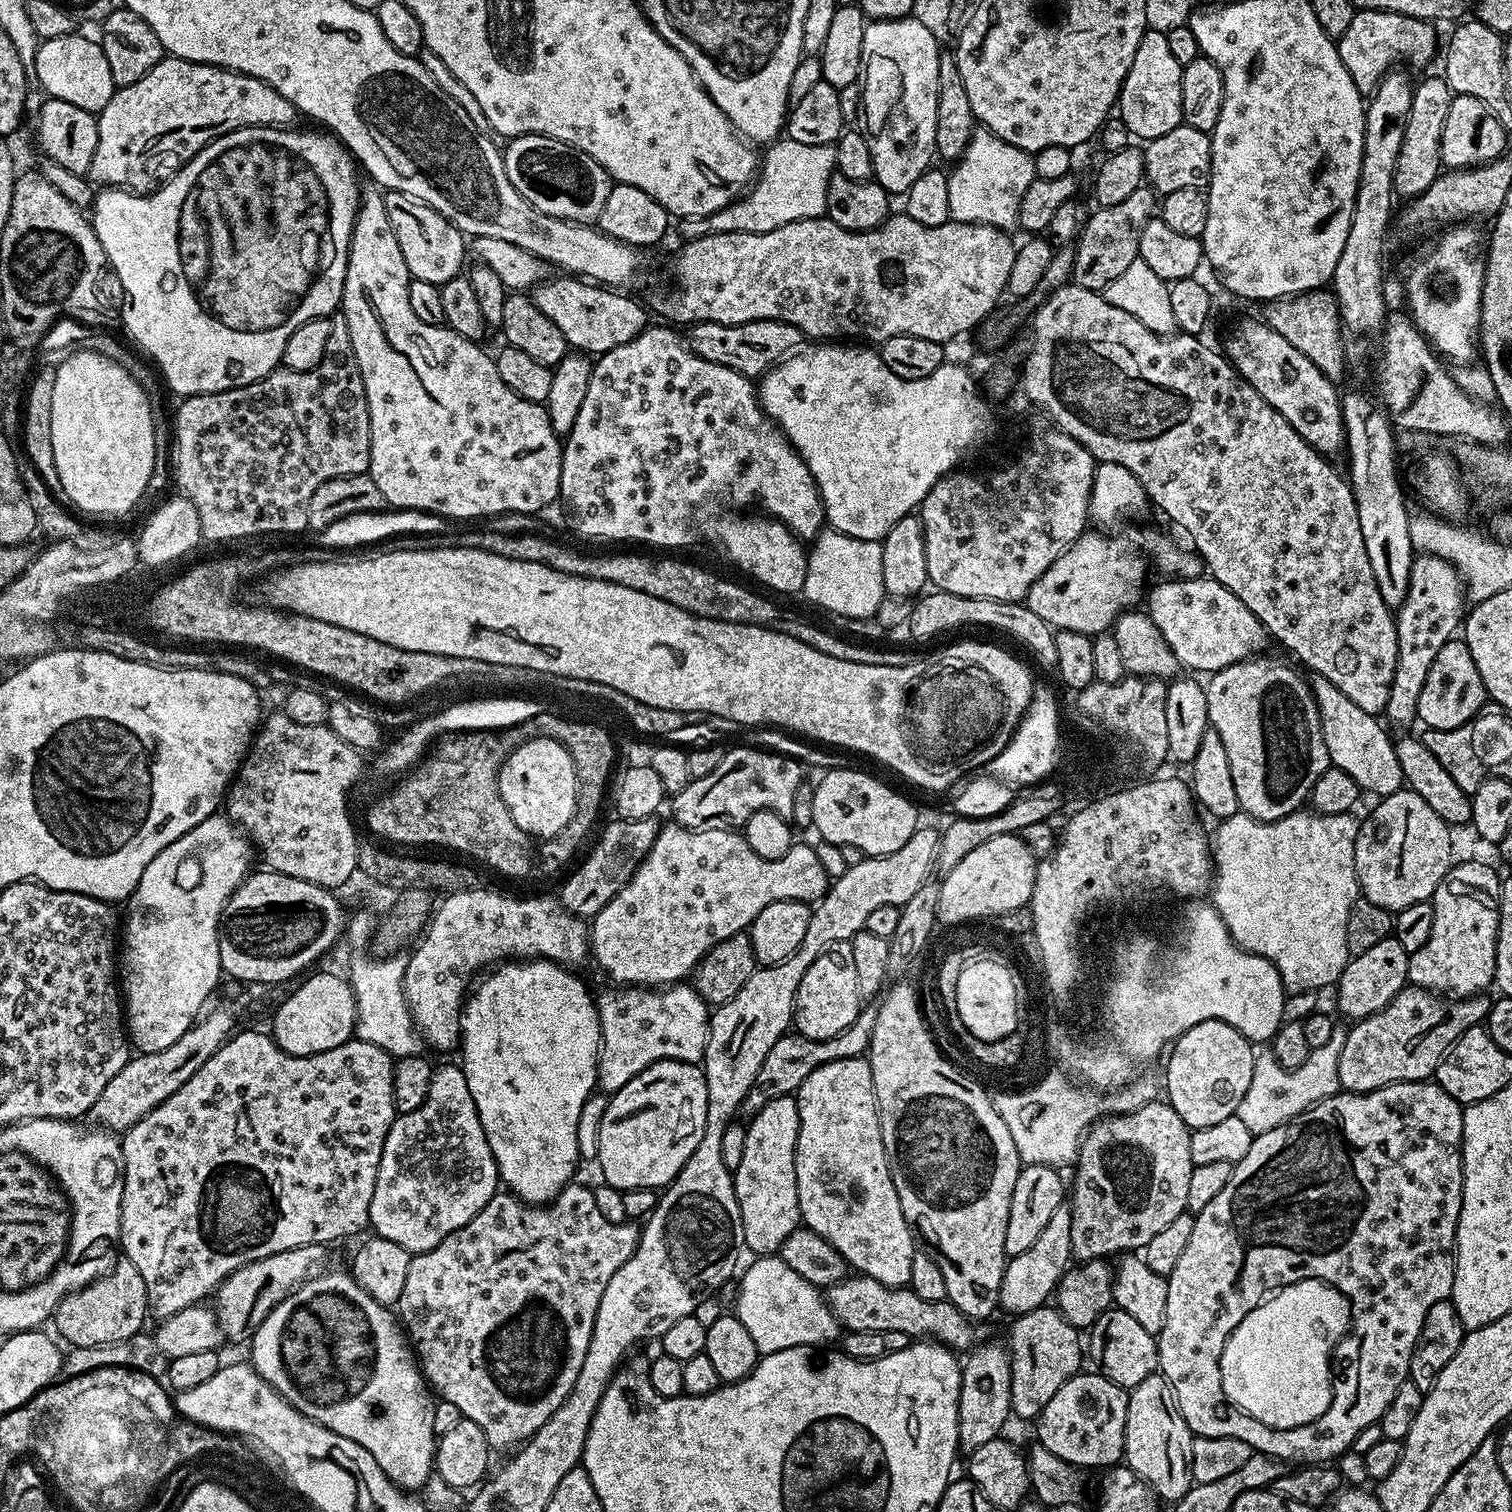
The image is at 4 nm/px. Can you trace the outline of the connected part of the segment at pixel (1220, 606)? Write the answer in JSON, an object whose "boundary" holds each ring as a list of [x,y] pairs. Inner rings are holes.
{"boundary":[[[1207,574],[1189,580],[1164,578],[1161,581],[1161,584],[1147,589],[1146,615],[1152,619],[1154,626],[1158,626],[1166,646],[1174,650],[1181,667],[1189,673],[1220,672],[1226,666],[1234,666],[1267,649],[1264,647],[1270,644],[1270,637],[1262,622],[1258,622],[1258,618],[1246,610],[1242,598],[1230,594],[1222,582]]]}

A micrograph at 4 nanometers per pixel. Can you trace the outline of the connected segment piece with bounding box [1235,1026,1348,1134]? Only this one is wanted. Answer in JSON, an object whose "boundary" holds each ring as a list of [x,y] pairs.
{"boundary":[[[1337,1026],[1330,1042],[1326,1042],[1326,1046],[1311,1049],[1306,1062],[1302,1062],[1302,1066],[1297,1068],[1283,1068],[1271,1054],[1257,1055],[1254,1078],[1250,1078],[1250,1090],[1246,1090],[1246,1098],[1242,1098],[1235,1114],[1242,1118],[1246,1130],[1254,1134],[1274,1130],[1274,1126],[1282,1126],[1307,1108],[1315,1106],[1319,1100],[1335,1096],[1341,1091],[1338,1058],[1342,1054],[1342,1046],[1347,1036],[1348,1028]]]}

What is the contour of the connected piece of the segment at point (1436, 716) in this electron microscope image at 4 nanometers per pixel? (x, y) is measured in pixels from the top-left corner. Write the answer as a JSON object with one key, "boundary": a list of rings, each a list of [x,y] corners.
{"boundary":[[[1463,639],[1448,640],[1446,646],[1438,650],[1438,658],[1434,658],[1430,674],[1426,674],[1426,686],[1422,686],[1422,694],[1418,694],[1416,715],[1419,723],[1424,723],[1425,729],[1454,730],[1476,719],[1485,707],[1484,700],[1486,704],[1484,683],[1478,674],[1478,666],[1474,666],[1474,658],[1470,658],[1470,650]]]}

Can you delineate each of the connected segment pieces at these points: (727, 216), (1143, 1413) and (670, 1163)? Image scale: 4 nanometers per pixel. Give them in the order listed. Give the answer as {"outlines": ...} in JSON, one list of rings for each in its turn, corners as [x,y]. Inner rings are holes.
{"outlines":[[[[780,138],[768,150],[769,152],[765,156],[763,153],[762,163],[759,165],[754,183],[739,200],[733,200],[731,204],[709,216],[688,218],[683,221],[685,230],[689,232],[687,234],[689,237],[709,236],[711,232],[769,232],[770,230],[778,230],[778,226],[786,226],[790,222],[813,220],[825,215],[826,186],[836,167],[835,147],[831,144],[805,146],[802,142]]],[[[1159,1374],[1142,1378],[1128,1392],[1123,1463],[1140,1479],[1150,1484],[1165,1501],[1181,1500],[1194,1481],[1190,1470],[1192,1431],[1178,1410],[1170,1382]],[[1165,1496],[1165,1497],[1164,1497]]],[[[659,1060],[642,1070],[626,1086],[611,1093],[606,1114],[602,1114],[602,1126],[598,1134],[600,1154],[598,1165],[604,1175],[603,1183],[625,1193],[635,1188],[663,1189],[675,1180],[686,1158],[694,1154],[706,1126],[706,1106],[708,1091],[704,1069],[700,1064],[687,1064],[681,1060]]]]}

